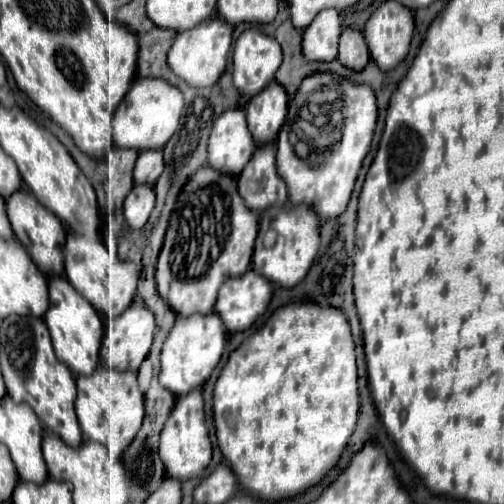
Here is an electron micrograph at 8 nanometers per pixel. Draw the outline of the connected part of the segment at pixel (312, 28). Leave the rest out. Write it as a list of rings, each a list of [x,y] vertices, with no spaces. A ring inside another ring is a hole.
[[[322,9],[304,31],[302,51],[310,61],[332,61],[338,55],[342,19],[336,9]]]

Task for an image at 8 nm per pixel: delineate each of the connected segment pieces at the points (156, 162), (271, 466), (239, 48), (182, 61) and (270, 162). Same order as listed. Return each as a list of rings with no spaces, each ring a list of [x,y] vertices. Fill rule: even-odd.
[[[144,149],[138,155],[134,165],[134,183],[136,185],[154,185],[164,169],[162,151],[158,149]]]
[[[288,303],[278,307],[272,317],[256,331],[252,333],[232,355],[228,357],[216,385],[214,385],[214,427],[216,427],[216,437],[220,451],[226,459],[226,463],[232,467],[232,471],[238,477],[238,483],[252,495],[262,501],[280,501],[286,497],[294,497],[302,493],[304,489],[314,487],[330,469],[332,465],[340,459],[352,431],[358,419],[358,375],[356,375],[356,355],[354,355],[354,341],[350,333],[350,325],[346,315],[340,309],[332,309],[316,305],[316,303]]]
[[[246,29],[234,43],[232,53],[232,77],[234,87],[248,101],[262,91],[282,63],[280,45],[274,37],[264,35],[258,29]]]
[[[218,15],[208,17],[208,21],[204,21],[204,25],[196,25],[196,29],[180,31],[168,51],[168,65],[178,77],[182,77],[192,87],[214,85],[226,69],[228,51],[232,45],[232,31],[232,25],[228,25]]]
[[[272,143],[260,145],[252,155],[252,161],[238,177],[238,191],[244,203],[262,213],[270,205],[284,205],[288,199],[286,183],[276,169],[276,149]]]

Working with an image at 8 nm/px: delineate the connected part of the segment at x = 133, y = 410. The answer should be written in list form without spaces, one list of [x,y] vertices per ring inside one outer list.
[[[104,365],[96,367],[96,371],[88,377],[76,377],[78,397],[76,397],[76,415],[82,429],[82,443],[94,441],[96,445],[104,445],[104,453],[108,453],[108,461],[124,461],[124,451],[130,445],[132,437],[138,433],[144,417],[144,395],[138,385],[138,377],[132,371],[120,373],[118,369],[104,369]]]

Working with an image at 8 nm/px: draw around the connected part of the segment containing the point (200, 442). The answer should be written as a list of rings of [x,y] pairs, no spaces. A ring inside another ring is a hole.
[[[192,389],[192,393],[184,393],[184,397],[176,397],[176,405],[160,431],[160,459],[164,461],[166,473],[180,481],[192,479],[200,475],[210,459],[212,459],[212,445],[208,439],[208,429],[204,425],[204,403],[202,391]]]

